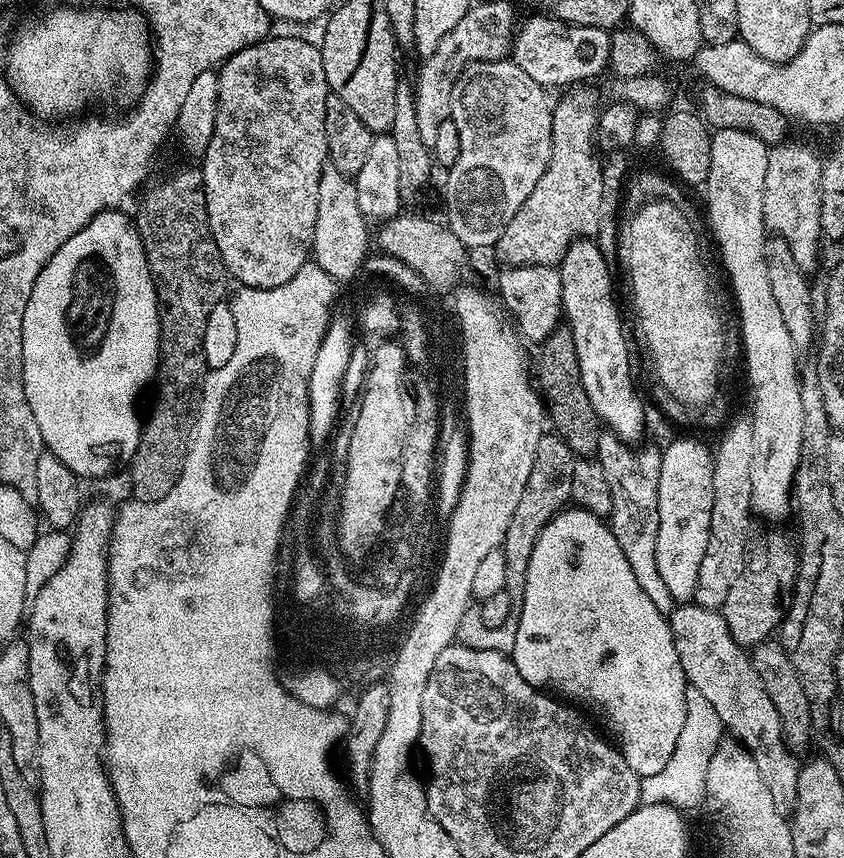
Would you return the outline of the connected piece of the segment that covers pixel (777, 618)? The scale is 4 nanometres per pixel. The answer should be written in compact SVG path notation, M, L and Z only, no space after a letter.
M768 532L760 541L753 543L750 548L750 555L745 559L744 569L738 574L733 588L727 594L726 602L722 609L722 615L726 626L730 626L730 634L734 642L738 642L745 650L752 650L757 645L767 641L772 631L774 633L781 627L785 617L785 605L780 605L780 584L786 590L791 589L796 582L798 565L798 548L784 532Z

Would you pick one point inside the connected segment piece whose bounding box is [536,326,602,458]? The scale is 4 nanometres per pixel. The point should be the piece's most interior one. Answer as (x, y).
(559, 378)

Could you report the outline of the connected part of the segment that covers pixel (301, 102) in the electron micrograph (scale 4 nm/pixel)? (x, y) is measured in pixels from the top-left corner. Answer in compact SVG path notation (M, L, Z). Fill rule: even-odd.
M276 34L269 35L267 40L260 40L256 44L246 46L246 50L238 50L230 59L225 60L223 64L218 68L218 110L216 111L216 117L214 118L214 132L210 134L210 146L206 146L206 150L202 153L202 160L204 164L199 165L200 173L204 179L204 193L206 194L206 214L208 215L208 221L210 222L210 230L212 231L212 237L214 242L218 246L218 250L222 254L222 262L225 269L237 280L237 285L245 288L273 288L274 286L282 286L286 282L290 282L290 278L294 278L294 274L298 274L298 270L304 264L309 263L312 256L312 239L314 238L314 226L318 222L318 178L322 178L322 170L325 164L329 163L328 158L328 143L326 142L326 136L324 135L324 127L326 127L326 118L323 117L323 113L326 112L326 98L330 95L330 89L326 82L326 70L324 69L324 63L322 62L322 54L319 47L315 43L311 44L308 40L303 40L300 36L276 36Z

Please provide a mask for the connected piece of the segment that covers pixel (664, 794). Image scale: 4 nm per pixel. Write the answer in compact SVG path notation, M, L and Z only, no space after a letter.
M689 687L686 694L686 726L682 726L682 734L679 735L674 752L670 754L670 760L662 772L641 779L641 805L668 804L672 808L681 810L696 807L699 809L704 802L704 787L710 758L725 736L724 723L718 718L714 706L710 706L709 700L698 694L698 690Z

